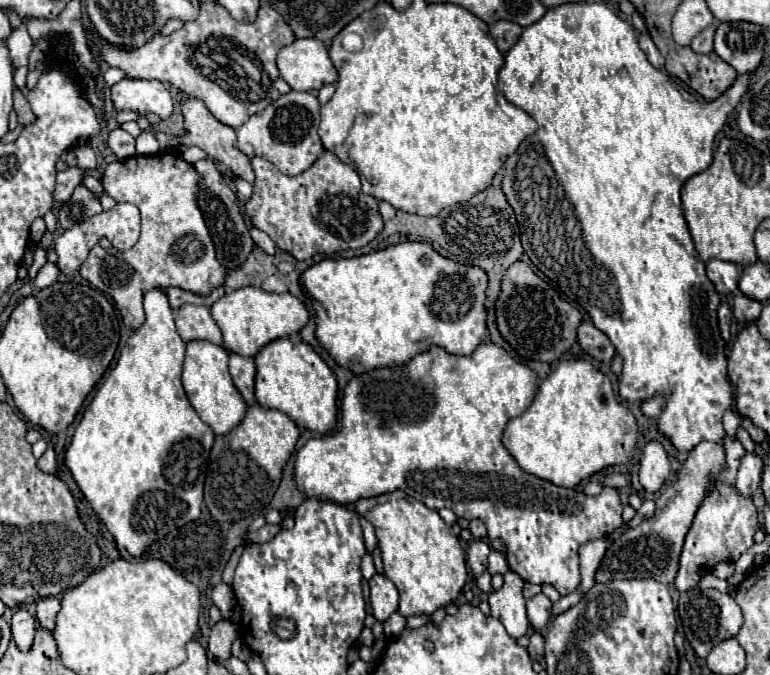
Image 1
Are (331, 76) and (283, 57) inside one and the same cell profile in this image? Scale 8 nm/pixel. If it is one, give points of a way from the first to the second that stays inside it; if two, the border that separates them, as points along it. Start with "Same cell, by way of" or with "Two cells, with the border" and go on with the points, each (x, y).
Same cell, by way of (305, 71)

